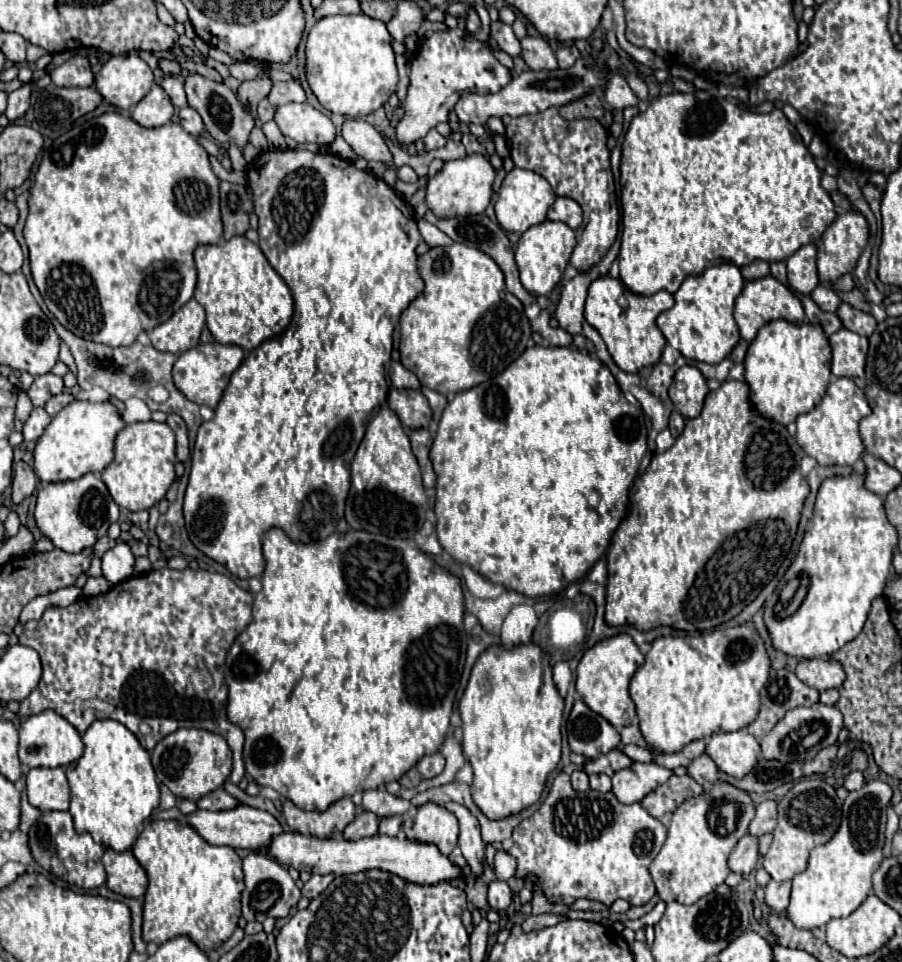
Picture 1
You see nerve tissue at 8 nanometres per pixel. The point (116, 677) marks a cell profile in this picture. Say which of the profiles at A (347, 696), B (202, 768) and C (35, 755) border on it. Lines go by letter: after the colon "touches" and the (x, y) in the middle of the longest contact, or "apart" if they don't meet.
A: touches (241, 731)
B: touches (209, 731)
C: touches (59, 715)

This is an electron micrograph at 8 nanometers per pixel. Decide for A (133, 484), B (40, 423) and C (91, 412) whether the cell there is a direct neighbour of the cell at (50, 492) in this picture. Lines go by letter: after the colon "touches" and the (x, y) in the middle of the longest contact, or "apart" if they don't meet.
A: touches (109, 493)
B: apart
C: touches (71, 479)

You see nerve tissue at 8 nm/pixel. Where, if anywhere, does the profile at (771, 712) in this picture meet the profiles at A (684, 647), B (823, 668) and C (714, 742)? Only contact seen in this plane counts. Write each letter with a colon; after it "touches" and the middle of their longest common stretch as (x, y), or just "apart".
A: touches (760, 700)
B: touches (805, 683)
C: touches (752, 735)

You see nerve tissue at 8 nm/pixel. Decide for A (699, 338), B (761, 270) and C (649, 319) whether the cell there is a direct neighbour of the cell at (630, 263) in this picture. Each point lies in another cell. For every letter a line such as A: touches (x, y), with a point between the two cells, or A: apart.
A: touches (703, 270)
B: touches (755, 259)
C: touches (642, 293)

